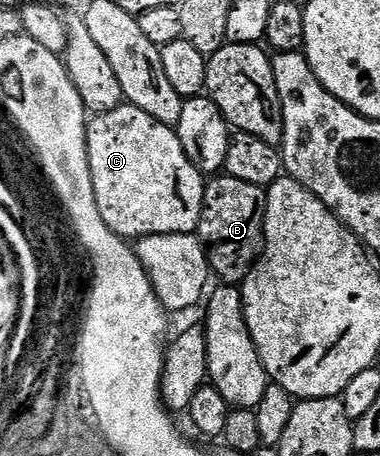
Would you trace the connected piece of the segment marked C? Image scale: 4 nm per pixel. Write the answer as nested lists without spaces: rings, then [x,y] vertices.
[[[124,105],[113,109],[107,115],[96,115],[87,124],[87,156],[89,157],[89,169],[93,177],[93,193],[97,201],[97,209],[101,209],[101,221],[105,225],[109,225],[109,229],[120,239],[128,241],[138,240],[144,235],[190,235],[198,232],[199,222],[201,221],[201,209],[203,208],[203,189],[205,186],[204,172],[198,171],[193,165],[193,161],[189,161],[189,157],[185,153],[185,149],[179,140],[179,133],[176,128],[166,127],[161,121],[157,121],[153,117],[149,117],[149,113],[145,113],[141,109]]]

